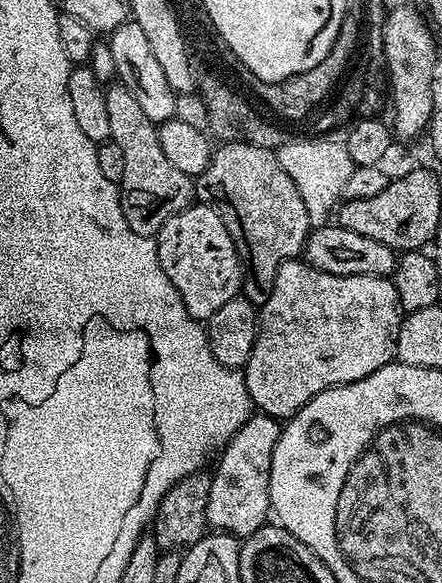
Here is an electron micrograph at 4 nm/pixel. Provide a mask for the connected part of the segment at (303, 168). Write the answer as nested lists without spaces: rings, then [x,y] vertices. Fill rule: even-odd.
[[[335,136],[297,140],[296,143],[285,144],[275,150],[275,158],[285,168],[289,180],[297,184],[297,192],[301,192],[301,200],[305,200],[305,212],[309,212],[312,227],[325,226],[332,221],[337,207],[340,205],[345,184],[349,175],[355,171],[353,160],[349,160],[346,141],[339,142]]]

